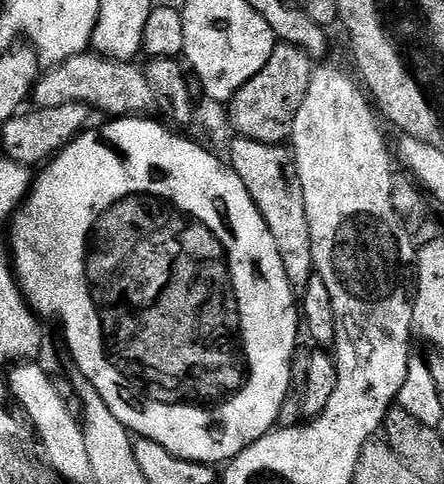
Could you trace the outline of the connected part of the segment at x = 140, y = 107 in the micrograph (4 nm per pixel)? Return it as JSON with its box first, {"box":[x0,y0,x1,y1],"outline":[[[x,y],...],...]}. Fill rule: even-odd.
{"box":[32,52,152,119],"outline":[[[97,52],[77,54],[68,60],[64,60],[59,66],[49,67],[34,84],[32,91],[32,102],[37,109],[60,108],[60,104],[76,104],[84,102],[95,111],[103,110],[110,114],[111,119],[129,118],[131,116],[142,116],[146,109],[151,109],[152,99],[145,69],[134,62],[117,62],[114,58],[106,58]]]}

